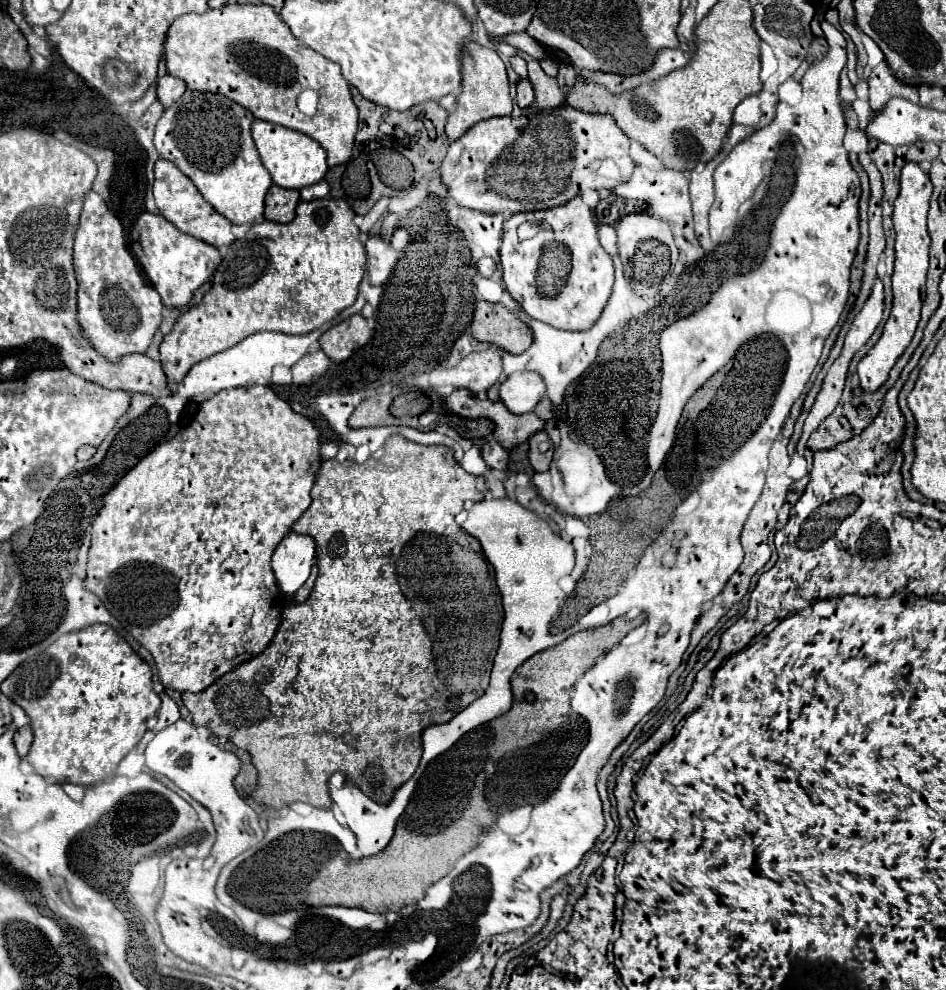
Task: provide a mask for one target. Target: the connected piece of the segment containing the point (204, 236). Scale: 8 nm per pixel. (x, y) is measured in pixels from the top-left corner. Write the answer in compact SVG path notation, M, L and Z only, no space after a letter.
M158 159L156 167L154 167L154 175L156 181L153 182L153 195L158 205L158 211L182 233L192 235L208 245L214 247L222 247L222 245L230 245L234 241L232 235L232 223L222 217L210 203L206 203L206 199L202 197L202 193L192 185L190 179L184 177L182 171L178 171L178 167L166 159Z

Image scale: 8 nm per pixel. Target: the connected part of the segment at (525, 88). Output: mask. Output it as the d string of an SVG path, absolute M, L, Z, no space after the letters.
M522 79L520 83L518 83L518 87L516 87L516 93L518 93L518 97L516 97L516 103L520 105L520 107L530 107L532 103L534 103L534 87L532 87L532 83L528 81L528 79Z

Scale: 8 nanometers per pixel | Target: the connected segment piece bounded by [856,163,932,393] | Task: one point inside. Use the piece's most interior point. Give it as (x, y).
(912, 240)

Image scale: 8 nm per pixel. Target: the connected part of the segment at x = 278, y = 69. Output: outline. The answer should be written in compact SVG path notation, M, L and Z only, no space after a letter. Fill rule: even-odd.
M234 3L210 9L202 15L180 15L168 31L164 51L168 73L184 79L188 89L222 93L250 109L258 119L296 129L312 137L326 151L330 167L350 159L358 131L358 109L352 101L348 81L342 77L336 63L310 47L302 47L290 27L270 5ZM304 89L320 93L314 117L302 115L296 107L296 97Z

